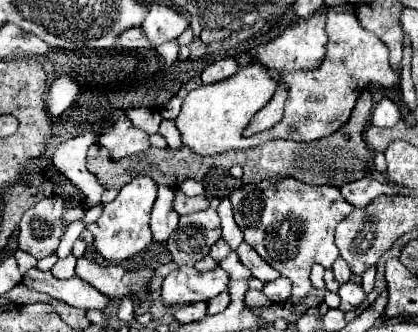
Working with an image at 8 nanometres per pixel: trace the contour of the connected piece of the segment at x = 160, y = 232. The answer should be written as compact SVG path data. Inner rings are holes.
M158 187L158 199L154 203L150 219L152 239L158 243L164 243L178 225L178 213L172 209L172 199L174 199L174 189Z

